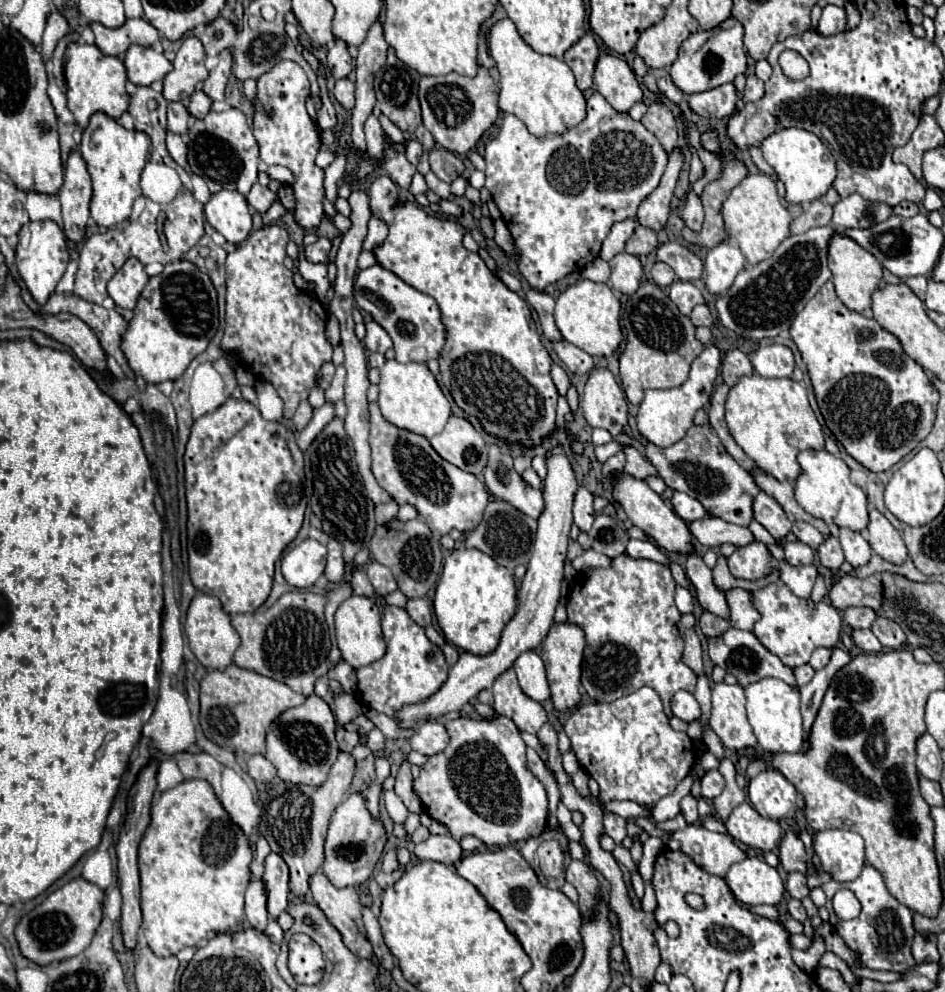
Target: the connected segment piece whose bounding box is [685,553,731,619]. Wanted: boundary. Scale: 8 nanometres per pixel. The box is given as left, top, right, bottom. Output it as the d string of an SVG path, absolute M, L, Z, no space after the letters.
M693 553L687 557L687 567L685 567L685 575L691 581L697 601L699 605L709 611L715 613L717 617L729 619L729 605L725 599L725 591L721 591L715 581L713 581L713 571L703 563L703 559Z

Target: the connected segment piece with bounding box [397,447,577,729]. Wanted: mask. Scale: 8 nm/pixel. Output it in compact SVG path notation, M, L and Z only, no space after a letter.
M555 447L553 453L547 457L547 479L545 479L545 511L539 517L539 529L535 535L535 545L533 545L533 555L531 561L527 563L527 573L521 581L519 589L519 605L515 617L505 625L499 647L485 655L473 655L473 653L461 653L459 661L449 669L449 677L443 683L443 687L431 695L427 701L417 703L417 705L405 705L397 715L401 717L399 727L417 727L423 717L433 715L445 715L449 711L459 711L465 703L469 703L473 697L477 697L479 691L491 689L495 677L505 673L521 653L537 649L543 641L543 633L549 633L549 627L553 625L553 613L559 603L559 589L563 581L563 565L565 565L565 555L567 555L567 543L569 543L569 527L573 523L571 515L571 505L573 505L573 495L577 491L577 481L573 475L571 461L567 459L565 451L561 447Z

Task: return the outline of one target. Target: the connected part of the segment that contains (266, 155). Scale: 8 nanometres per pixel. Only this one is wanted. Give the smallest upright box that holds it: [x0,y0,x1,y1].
[253,61,323,229]

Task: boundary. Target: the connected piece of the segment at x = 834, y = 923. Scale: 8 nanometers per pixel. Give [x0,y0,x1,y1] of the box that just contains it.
[823,865,915,973]

